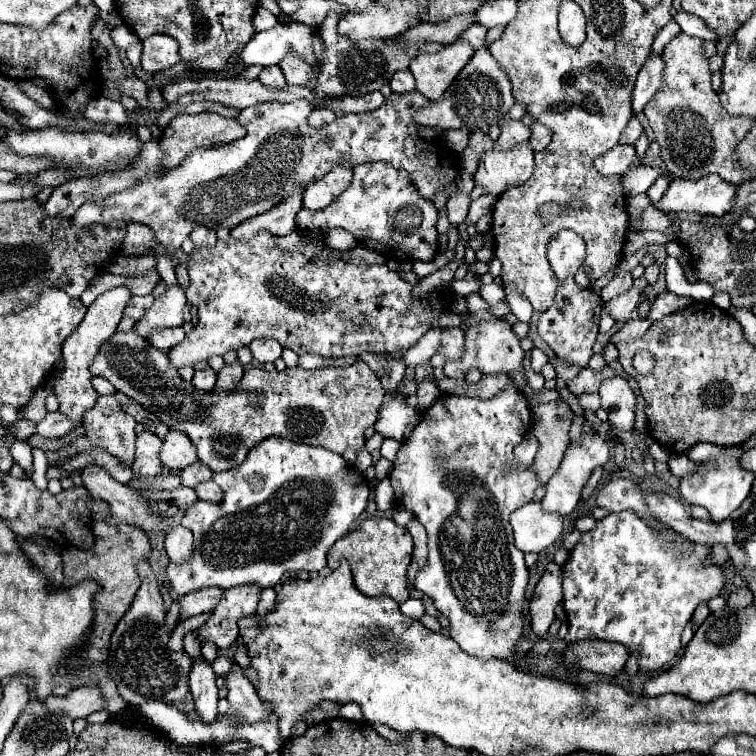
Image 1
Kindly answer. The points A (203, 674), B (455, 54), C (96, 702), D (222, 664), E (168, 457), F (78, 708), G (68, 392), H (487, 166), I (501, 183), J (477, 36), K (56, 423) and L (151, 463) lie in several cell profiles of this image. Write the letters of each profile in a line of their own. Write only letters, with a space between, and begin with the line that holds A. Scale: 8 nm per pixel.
A
B
C F
D
E
G
H I
J
K
L

